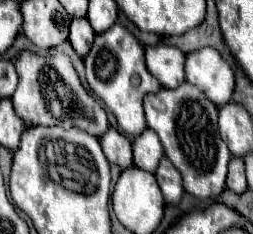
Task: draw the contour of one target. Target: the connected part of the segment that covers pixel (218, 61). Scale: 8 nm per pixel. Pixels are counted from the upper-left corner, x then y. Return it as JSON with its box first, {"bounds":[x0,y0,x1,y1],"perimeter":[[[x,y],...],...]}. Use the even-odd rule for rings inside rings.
{"bounds":[186,48,234,108],"perimeter":[[[202,48],[186,56],[186,80],[198,86],[218,108],[234,94],[234,72],[214,48]]]}

